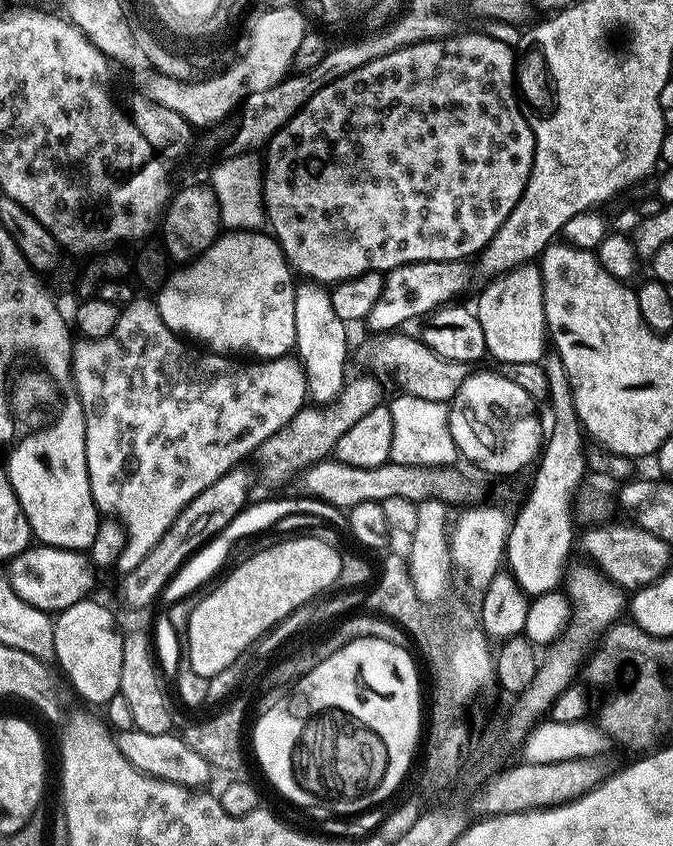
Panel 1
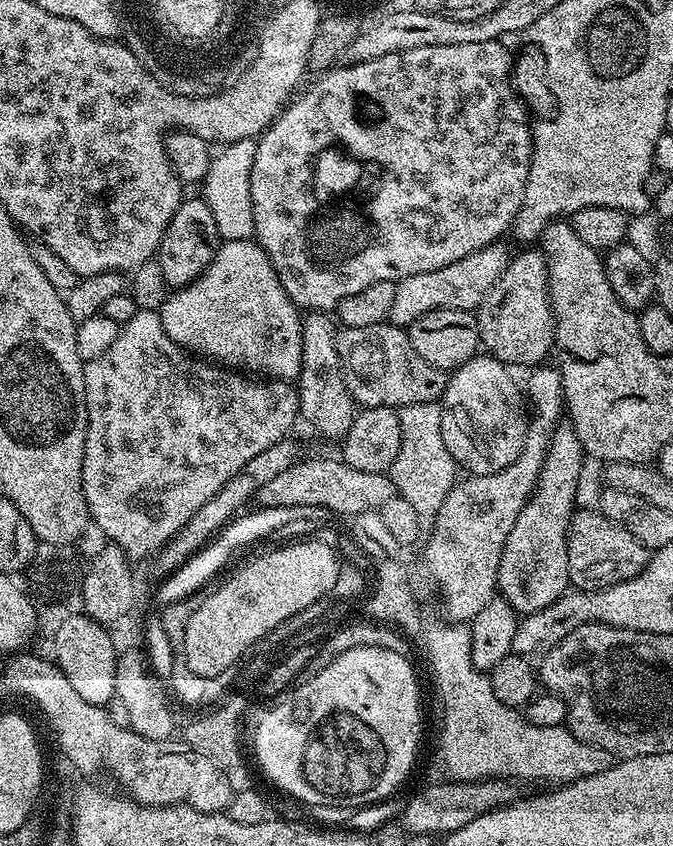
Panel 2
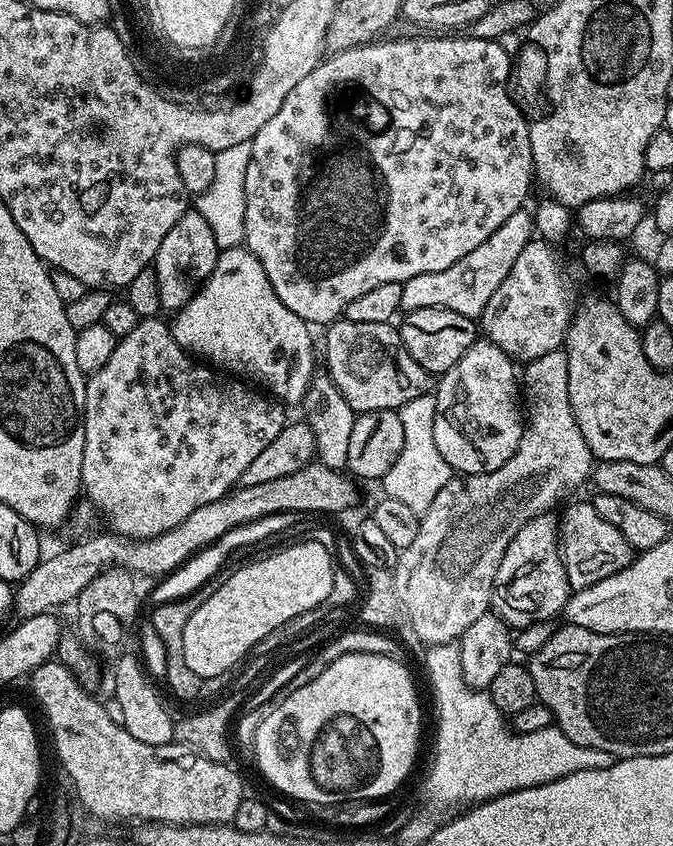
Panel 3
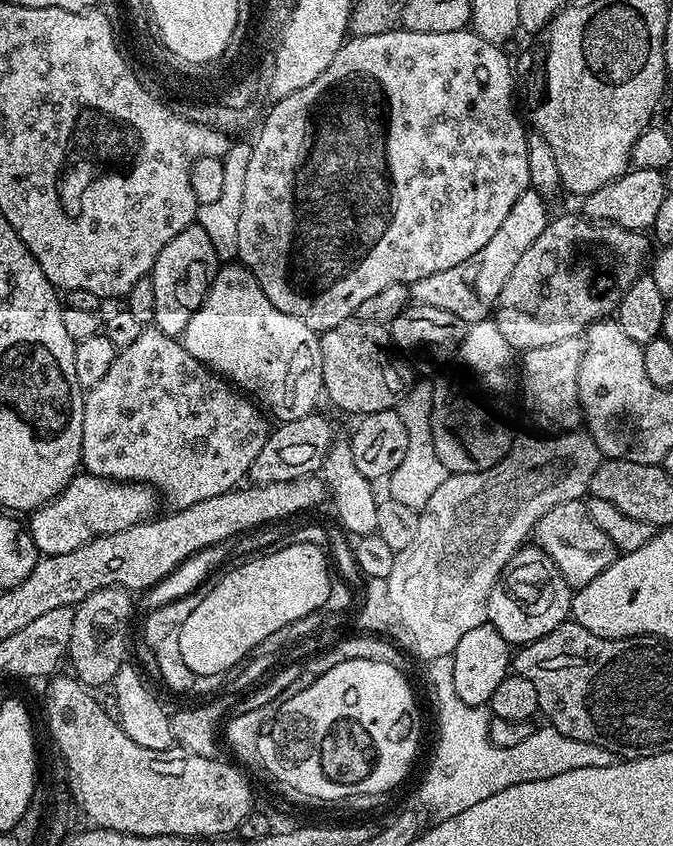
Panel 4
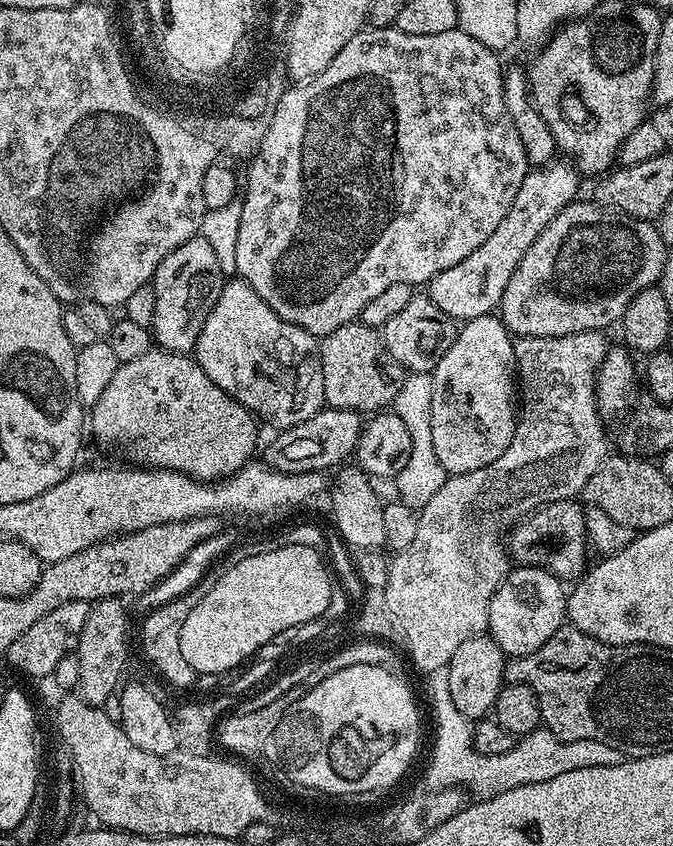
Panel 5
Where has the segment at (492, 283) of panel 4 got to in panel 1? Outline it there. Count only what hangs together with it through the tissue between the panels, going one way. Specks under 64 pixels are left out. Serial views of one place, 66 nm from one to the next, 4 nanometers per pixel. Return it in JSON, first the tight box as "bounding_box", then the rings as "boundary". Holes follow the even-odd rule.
{"bounding_box":[366,260,472,333],"boundary":[[[447,260],[446,262],[414,262],[406,266],[398,266],[384,277],[382,298],[374,304],[374,310],[370,312],[366,321],[366,328],[369,333],[391,332],[403,329],[411,320],[419,321],[427,317],[429,312],[436,311],[441,306],[448,306],[453,303],[455,296],[460,296],[472,284],[472,268],[468,260]]]}

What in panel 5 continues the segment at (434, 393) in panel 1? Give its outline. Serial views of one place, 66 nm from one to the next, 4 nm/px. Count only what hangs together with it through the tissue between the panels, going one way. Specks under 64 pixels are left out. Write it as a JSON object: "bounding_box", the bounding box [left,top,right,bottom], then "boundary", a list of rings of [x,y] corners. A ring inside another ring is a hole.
{"bounding_box":[320,320,406,414],"boundary":[[[359,320],[347,323],[346,326],[340,326],[321,339],[320,361],[322,362],[325,403],[331,408],[350,409],[361,414],[374,414],[391,407],[406,375],[405,369],[390,358],[385,348],[383,335],[377,329],[368,327]]]}

